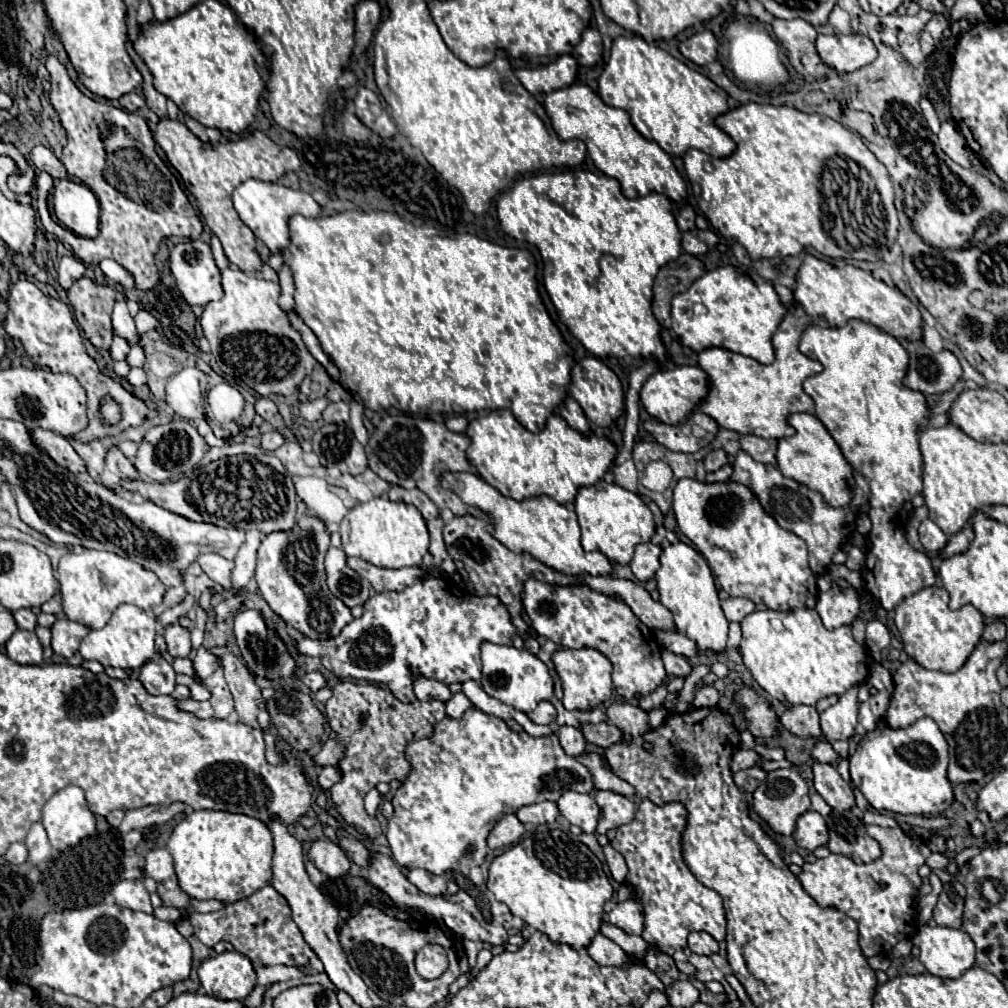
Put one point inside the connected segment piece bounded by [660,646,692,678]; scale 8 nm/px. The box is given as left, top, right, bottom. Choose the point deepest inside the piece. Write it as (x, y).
(676, 665)

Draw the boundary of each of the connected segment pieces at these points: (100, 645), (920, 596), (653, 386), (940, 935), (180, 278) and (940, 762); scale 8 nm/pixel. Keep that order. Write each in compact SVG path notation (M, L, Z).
M122 604L118 606L118 610L112 614L112 618L104 628L88 632L88 636L80 644L80 654L86 660L98 660L102 666L114 666L114 668L124 668L128 672L134 672L156 654L154 626L156 626L156 616L148 614L142 608Z
M942 586L922 588L914 596L904 598L896 606L894 622L900 632L904 652L908 654L908 658L918 662L926 670L938 670L938 672L960 670L984 632L984 616L970 604L960 610L950 610L948 592Z
M676 366L672 370L658 370L652 374L640 390L640 400L650 416L664 424L684 424L686 418L698 408L698 404L708 396L708 376L698 366Z
M920 926L912 938L920 948L920 962L938 978L960 978L974 966L974 944L964 930L946 926Z
M204 240L176 244L170 252L170 270L176 278L178 290L190 306L206 306L224 296L220 270L214 262L210 244Z
M920 718L908 728L868 732L850 756L850 778L878 812L938 816L952 802L952 784L946 778L948 744L932 718Z

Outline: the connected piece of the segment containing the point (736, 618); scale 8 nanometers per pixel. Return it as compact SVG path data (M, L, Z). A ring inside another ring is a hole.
M728 598L728 600L722 600L722 608L728 622L742 622L744 616L754 612L756 606L748 598Z

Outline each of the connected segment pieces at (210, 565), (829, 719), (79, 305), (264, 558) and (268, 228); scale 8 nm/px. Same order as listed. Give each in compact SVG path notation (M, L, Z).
M202 554L198 558L202 570L210 576L210 580L214 584L218 584L222 590L232 590L232 568L234 568L234 562L222 558L220 554Z
M853 686L846 694L838 698L838 702L830 708L826 708L820 714L820 726L822 734L828 742L832 740L848 740L854 734L856 718L858 718L858 700L856 692L859 686Z
M82 276L68 290L70 304L74 308L74 316L88 340L96 348L110 348L112 342L112 306L116 300L116 290L106 284L96 284L90 278Z
M304 516L296 522L292 532L272 532L264 536L258 548L254 580L260 594L288 626L310 640L336 638L340 630L354 620L350 608L334 598L324 584L324 554L328 546L330 536L326 526L314 516Z
M246 180L240 184L234 194L234 208L240 216L240 220L254 232L258 240L262 240L270 252L284 252L290 244L290 230L288 230L288 220L294 214L302 214L306 218L318 218L322 216L322 208L318 202L304 190L290 190L282 184L272 184L272 182L260 182L260 180Z

